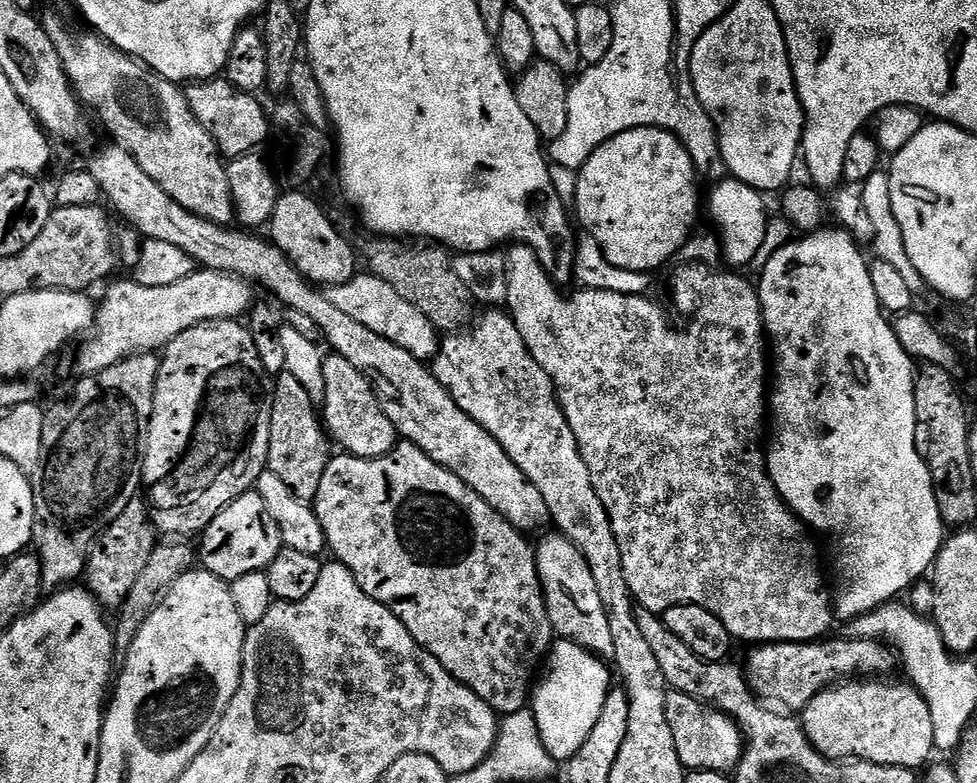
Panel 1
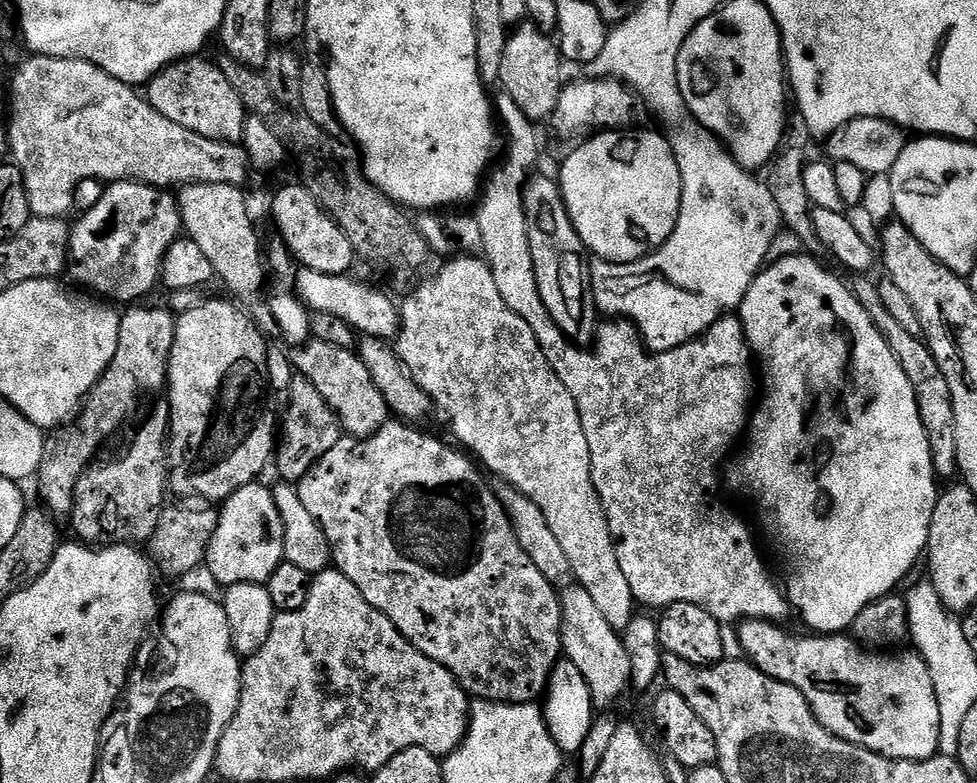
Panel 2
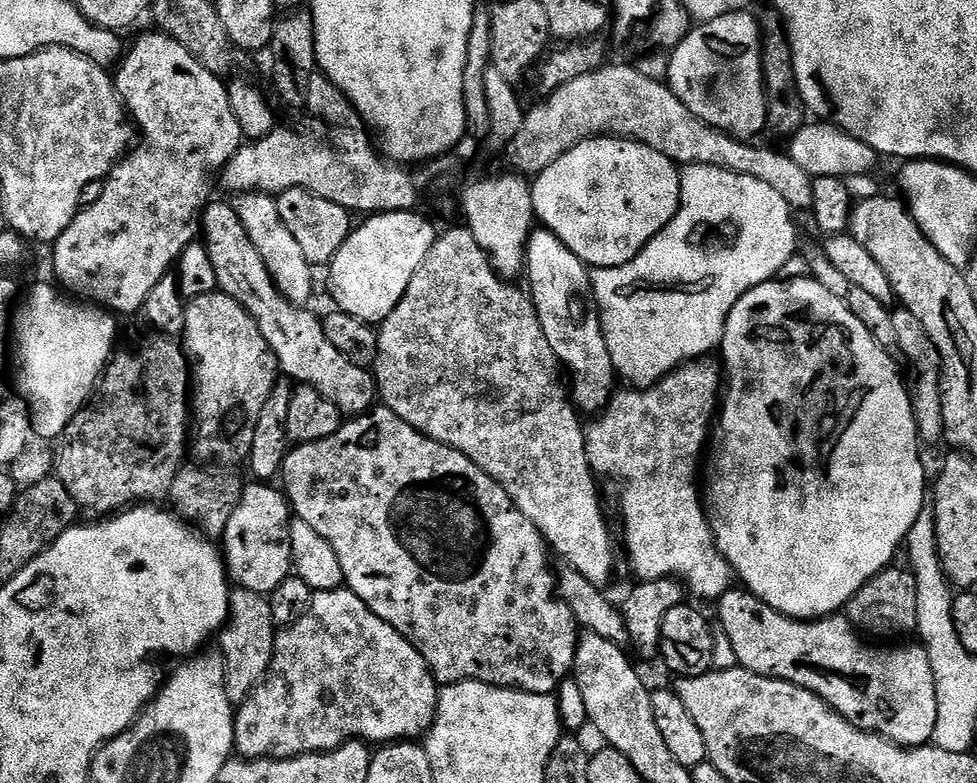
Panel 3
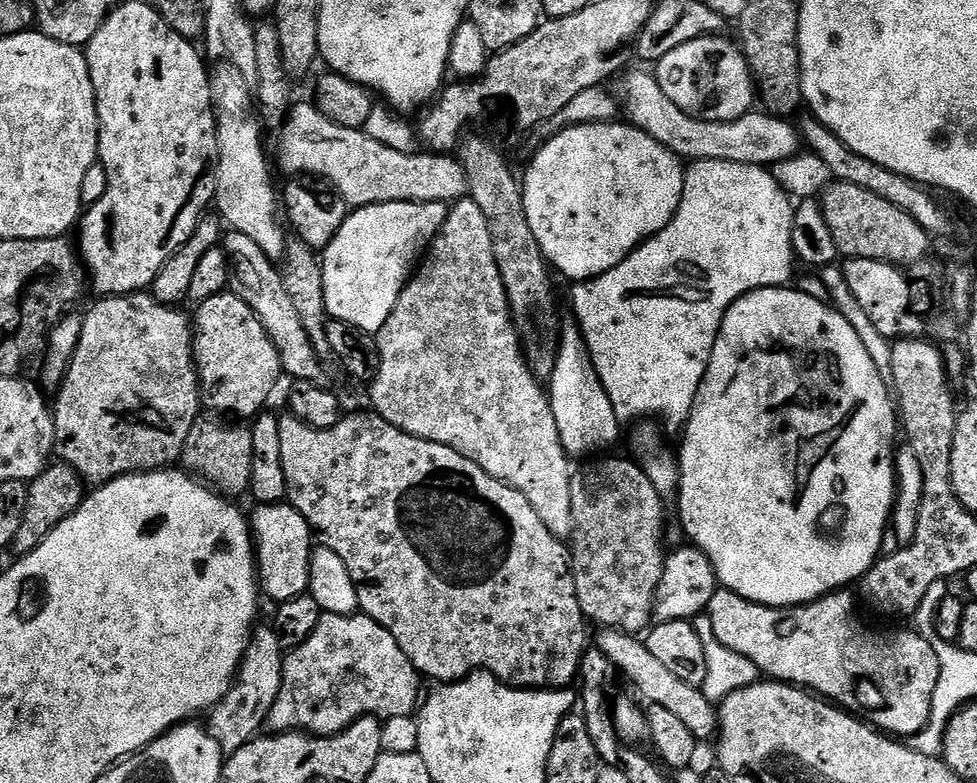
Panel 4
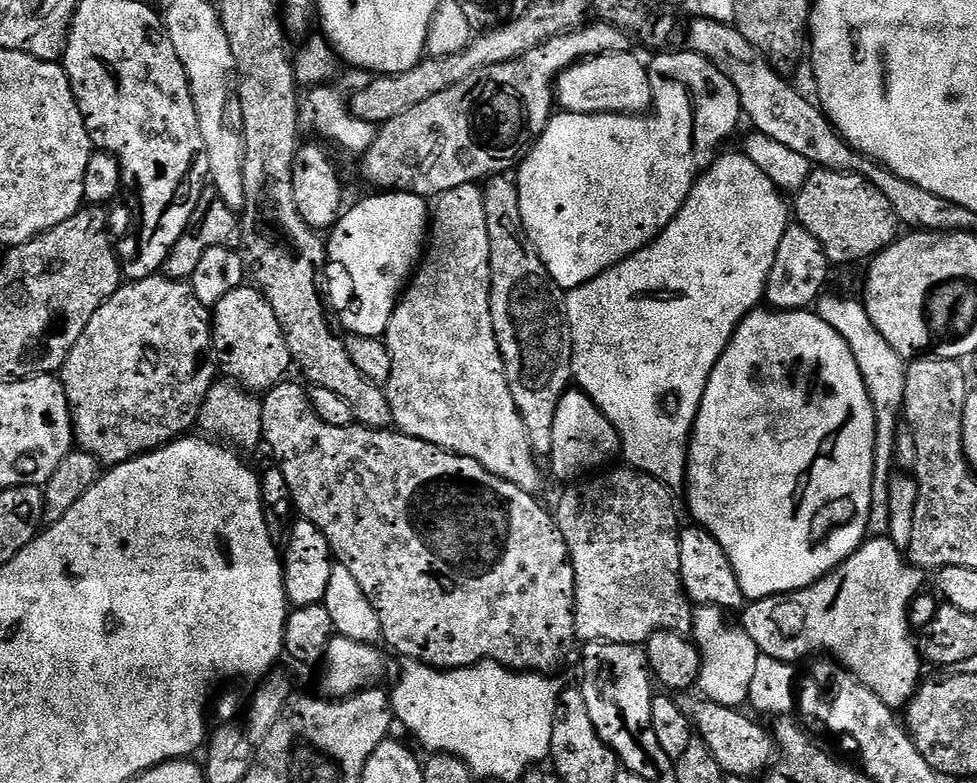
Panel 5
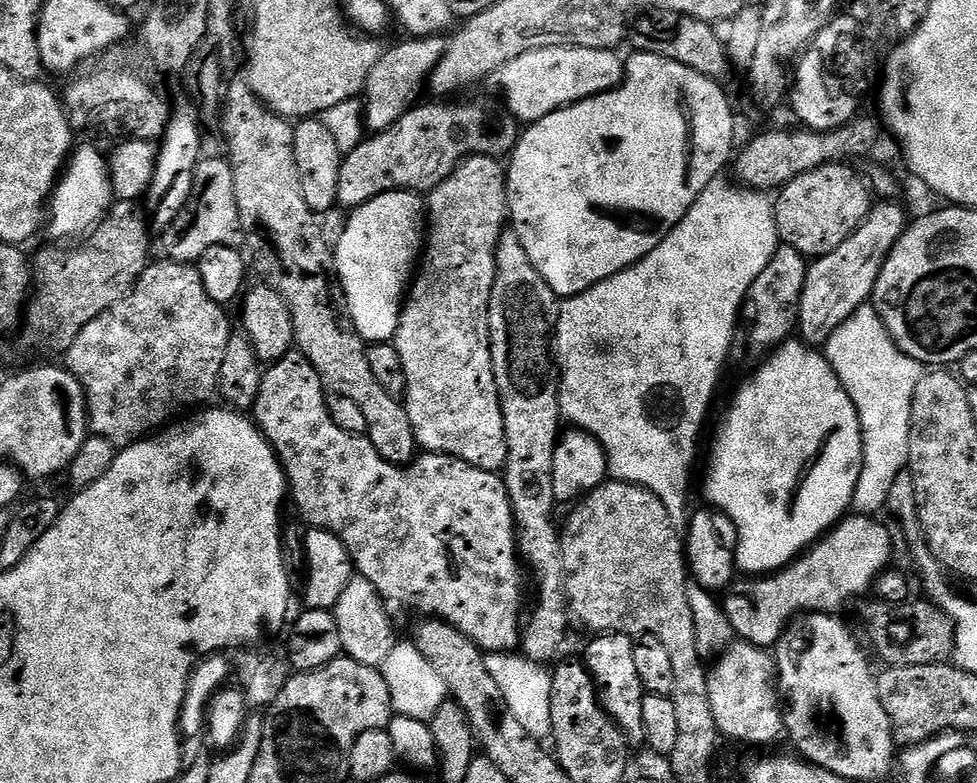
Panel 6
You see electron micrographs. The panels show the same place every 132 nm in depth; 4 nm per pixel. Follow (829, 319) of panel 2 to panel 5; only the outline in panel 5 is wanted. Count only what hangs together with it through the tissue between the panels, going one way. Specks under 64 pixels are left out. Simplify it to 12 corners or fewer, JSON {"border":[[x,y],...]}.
{"border":[[757,310],[686,493],[749,601],[868,536],[875,410],[815,311]]}

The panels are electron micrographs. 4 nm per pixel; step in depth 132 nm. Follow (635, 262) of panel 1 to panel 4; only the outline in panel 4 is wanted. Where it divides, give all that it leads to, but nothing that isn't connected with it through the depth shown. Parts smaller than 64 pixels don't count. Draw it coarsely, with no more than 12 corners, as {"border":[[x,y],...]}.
{"border":[[627,122],[575,124],[522,176],[568,282],[675,218],[679,156]]}

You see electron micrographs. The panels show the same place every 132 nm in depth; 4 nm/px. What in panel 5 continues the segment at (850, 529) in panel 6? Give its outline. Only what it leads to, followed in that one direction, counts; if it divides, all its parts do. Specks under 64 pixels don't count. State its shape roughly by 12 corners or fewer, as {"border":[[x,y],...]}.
{"border":[[868,538],[818,582],[751,601],[770,658],[829,652],[900,710],[925,569]]}

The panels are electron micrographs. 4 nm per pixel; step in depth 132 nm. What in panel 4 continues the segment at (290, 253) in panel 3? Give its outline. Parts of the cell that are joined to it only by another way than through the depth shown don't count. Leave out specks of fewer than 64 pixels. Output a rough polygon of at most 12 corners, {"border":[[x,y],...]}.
{"border":[[231,62],[208,81],[218,138],[214,208],[231,231],[283,261],[278,188]]}

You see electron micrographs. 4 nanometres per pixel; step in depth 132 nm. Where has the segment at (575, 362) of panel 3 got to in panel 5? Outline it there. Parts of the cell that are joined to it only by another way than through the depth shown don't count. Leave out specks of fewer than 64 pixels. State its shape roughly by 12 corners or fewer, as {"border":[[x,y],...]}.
{"border":[[585,392],[554,414],[553,474],[576,482],[611,465],[618,434]]}

